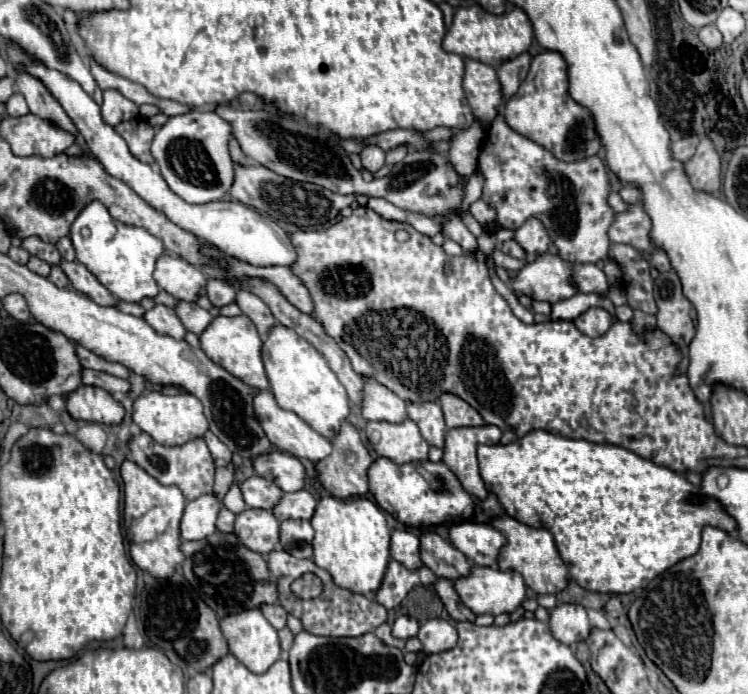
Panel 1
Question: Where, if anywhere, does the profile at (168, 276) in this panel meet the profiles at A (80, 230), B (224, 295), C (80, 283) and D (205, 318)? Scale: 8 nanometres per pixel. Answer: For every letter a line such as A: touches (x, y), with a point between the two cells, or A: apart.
A: touches (154, 270)
B: touches (205, 287)
C: apart
D: touches (186, 301)

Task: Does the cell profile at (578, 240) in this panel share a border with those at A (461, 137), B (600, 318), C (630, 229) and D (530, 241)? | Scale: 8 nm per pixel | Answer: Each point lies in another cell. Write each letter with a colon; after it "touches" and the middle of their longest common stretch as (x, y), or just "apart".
A: touches (480, 150)
B: apart
C: touches (609, 229)
D: touches (543, 226)

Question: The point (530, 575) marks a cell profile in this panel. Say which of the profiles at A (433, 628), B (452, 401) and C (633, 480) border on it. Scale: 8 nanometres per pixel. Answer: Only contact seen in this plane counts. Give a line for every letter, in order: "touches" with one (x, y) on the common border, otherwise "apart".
A: apart
B: apart
C: touches (549, 532)

